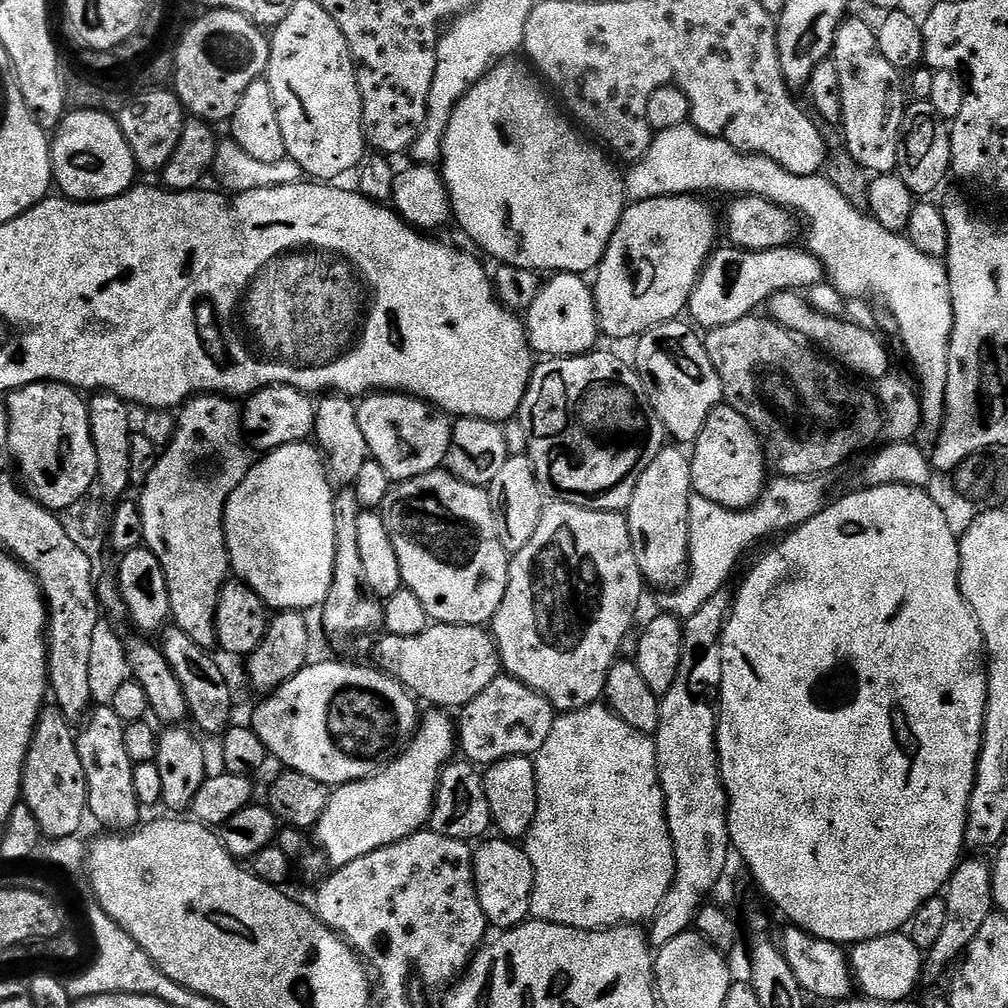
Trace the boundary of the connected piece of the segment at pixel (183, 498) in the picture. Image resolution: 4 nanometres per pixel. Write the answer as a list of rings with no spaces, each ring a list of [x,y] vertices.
[[[219,394],[193,396],[179,409],[176,432],[168,447],[156,457],[154,470],[139,489],[138,503],[144,527],[144,544],[162,562],[170,594],[170,620],[198,646],[217,647],[216,607],[222,586],[230,576],[228,539],[224,536],[224,508],[230,494],[246,478],[250,467],[249,449],[242,431],[242,416],[231,399]]]

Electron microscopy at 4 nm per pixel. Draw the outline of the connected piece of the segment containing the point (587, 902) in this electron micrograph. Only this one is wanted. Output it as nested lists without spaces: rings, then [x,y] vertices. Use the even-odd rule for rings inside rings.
[[[597,702],[582,710],[557,715],[554,726],[550,730],[550,738],[546,738],[546,742],[536,753],[534,763],[536,765],[538,806],[534,814],[534,822],[530,826],[527,836],[522,840],[524,853],[530,858],[530,866],[534,866],[531,915],[542,922],[581,928],[591,932],[602,928],[619,928],[621,924],[640,926],[651,921],[658,906],[662,906],[662,898],[668,893],[668,888],[676,873],[674,863],[676,855],[670,838],[668,819],[664,813],[664,791],[658,778],[655,739],[634,730],[634,726],[626,726],[626,722],[622,722],[622,718],[614,715],[611,708]]]

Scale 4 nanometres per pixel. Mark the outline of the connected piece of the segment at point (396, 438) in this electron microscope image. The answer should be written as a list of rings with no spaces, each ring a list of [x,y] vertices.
[[[376,390],[356,404],[356,417],[366,437],[369,457],[386,470],[389,481],[418,478],[427,472],[437,471],[443,465],[450,446],[453,421],[435,404],[403,392]]]

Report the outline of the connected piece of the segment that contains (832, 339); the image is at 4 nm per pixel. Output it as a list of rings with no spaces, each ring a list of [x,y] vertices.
[[[796,290],[776,293],[770,301],[771,308],[771,319],[777,320],[783,328],[789,328],[791,332],[802,334],[807,340],[812,341],[817,349],[823,350],[837,365],[843,366],[849,373],[857,372],[868,380],[880,380],[887,374],[888,352],[884,349],[885,341],[871,327],[863,328],[860,324],[851,324],[848,318],[822,314],[814,310],[807,299]]]

